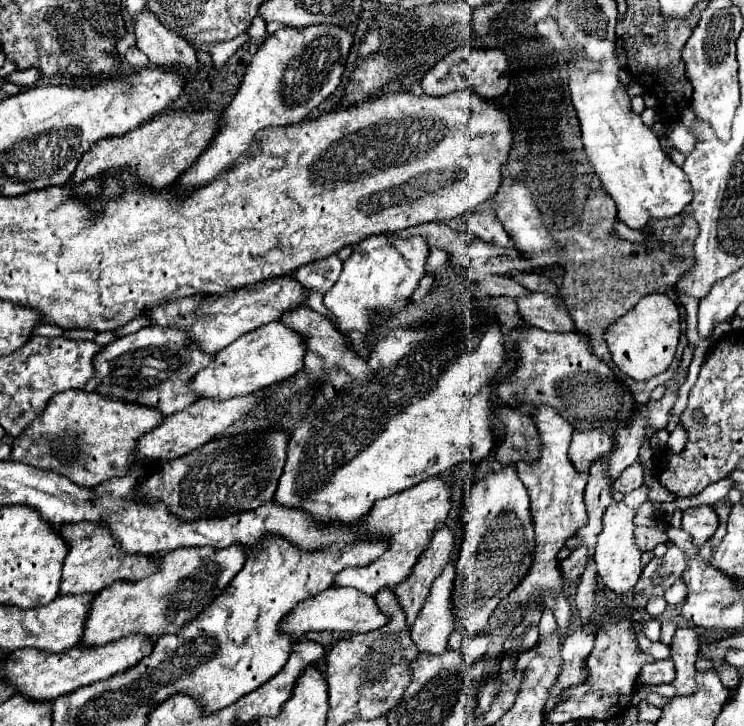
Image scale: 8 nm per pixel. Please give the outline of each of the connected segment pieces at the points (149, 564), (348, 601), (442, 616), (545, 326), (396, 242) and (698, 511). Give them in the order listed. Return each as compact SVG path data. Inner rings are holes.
M79 521L79 523L61 523L59 534L69 545L69 555L65 557L63 565L63 579L61 579L61 595L81 595L81 593L99 593L103 587L113 585L121 579L143 579L159 569L159 556L143 557L143 555L131 555L123 553L119 541L111 537L113 533L107 529L107 525L91 523L91 521Z
M329 587L327 591L299 603L291 611L291 615L285 617L281 629L289 633L293 639L297 639L299 635L307 631L323 631L323 629L341 631L341 633L367 633L387 625L387 621L389 617L381 613L381 609L375 603L375 597L361 593L359 589L353 589L353 587Z
M447 563L441 575L433 581L431 593L411 627L411 639L419 653L443 655L447 651L447 639L455 629L451 617L451 585L455 579L453 563Z
M529 293L525 297L519 297L517 305L519 313L531 327L539 327L543 331L575 331L575 323L565 307L559 305L559 299L547 293Z
M371 235L353 247L351 257L343 263L337 283L323 295L325 307L335 315L341 333L357 329L363 335L387 321L391 311L401 311L409 305L419 279L425 275L429 255L425 237L391 239L387 235ZM377 313L377 315L371 315Z
M709 505L691 507L683 513L683 529L693 537L693 543L701 547L705 541L709 541L719 527L719 517Z

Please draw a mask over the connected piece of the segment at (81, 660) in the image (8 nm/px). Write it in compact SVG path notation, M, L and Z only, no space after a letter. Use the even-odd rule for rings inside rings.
M127 635L117 641L97 645L97 647L75 645L61 653L47 653L41 649L17 649L15 653L9 653L3 669L5 669L7 683L11 683L27 699L51 701L61 695L67 695L83 685L91 685L95 681L107 679L115 673L121 673L129 667L133 667L143 657L151 655L151 651L153 651L153 643L147 637Z

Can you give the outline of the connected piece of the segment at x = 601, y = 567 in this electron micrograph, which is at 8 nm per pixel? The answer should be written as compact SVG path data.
M613 501L613 505L609 505L603 515L603 531L599 533L599 541L595 549L595 563L597 563L599 577L603 585L615 595L629 595L629 591L633 591L643 571L641 551L635 549L633 545L633 533L635 533L633 517L635 517L635 509L629 509L623 501L621 503Z

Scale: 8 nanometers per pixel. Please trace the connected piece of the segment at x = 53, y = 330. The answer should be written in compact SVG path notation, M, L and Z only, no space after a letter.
M39 324L34 330L33 335L39 335L44 337L60 337L64 333L64 330L58 326L50 324Z

